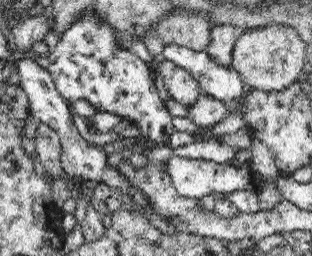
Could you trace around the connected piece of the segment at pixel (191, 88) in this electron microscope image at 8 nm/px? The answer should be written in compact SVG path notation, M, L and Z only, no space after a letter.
M169 61L157 65L159 74L164 79L164 86L172 100L185 106L188 110L197 103L197 99L204 94L200 84L185 70L173 65Z

